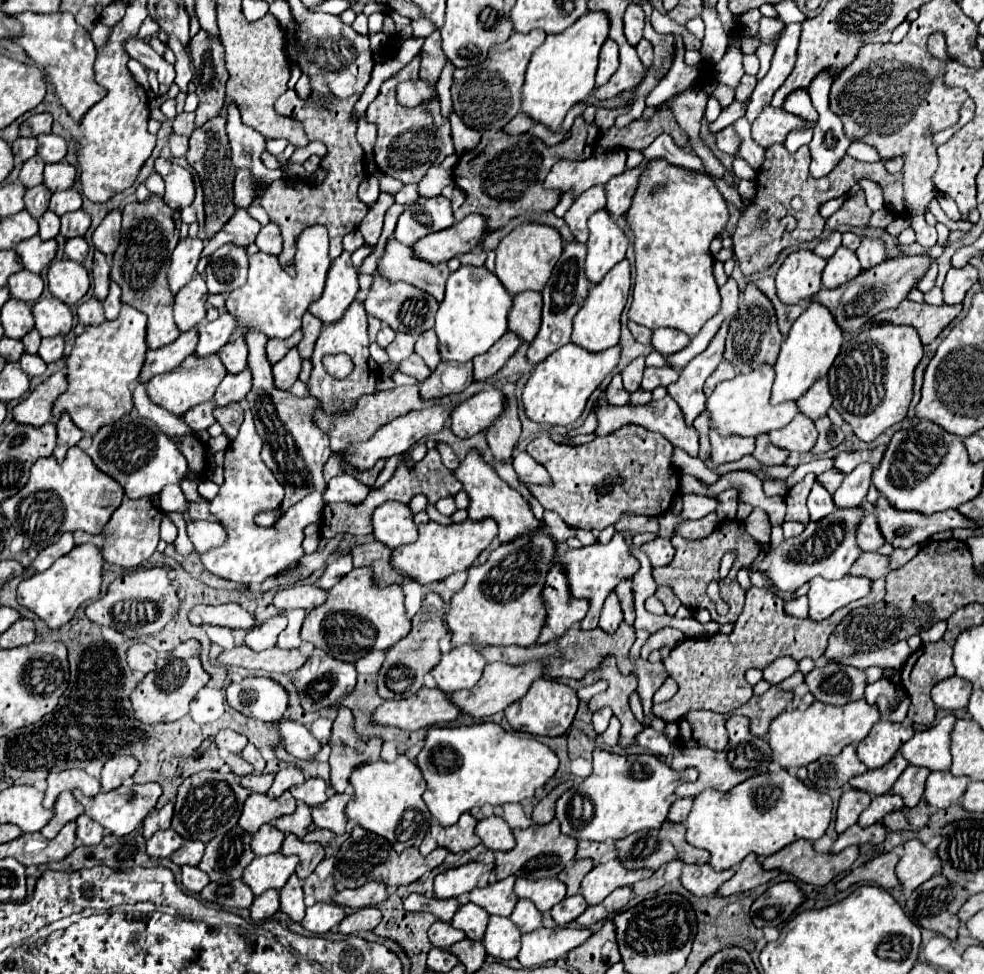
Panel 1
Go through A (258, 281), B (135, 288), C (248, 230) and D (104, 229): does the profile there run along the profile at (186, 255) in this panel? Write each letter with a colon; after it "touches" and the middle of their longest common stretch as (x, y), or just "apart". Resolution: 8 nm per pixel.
A: apart
B: touches (168, 269)
C: touches (202, 249)
D: apart

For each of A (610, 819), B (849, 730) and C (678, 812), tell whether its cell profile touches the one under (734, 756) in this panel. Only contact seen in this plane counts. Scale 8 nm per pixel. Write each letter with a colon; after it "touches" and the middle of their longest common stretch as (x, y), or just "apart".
A: touches (686, 781)
B: touches (770, 748)
C: touches (685, 796)

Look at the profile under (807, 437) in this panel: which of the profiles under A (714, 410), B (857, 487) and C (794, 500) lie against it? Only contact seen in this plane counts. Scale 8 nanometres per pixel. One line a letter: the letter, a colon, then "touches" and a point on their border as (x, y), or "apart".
A: touches (784, 425)
B: apart
C: apart

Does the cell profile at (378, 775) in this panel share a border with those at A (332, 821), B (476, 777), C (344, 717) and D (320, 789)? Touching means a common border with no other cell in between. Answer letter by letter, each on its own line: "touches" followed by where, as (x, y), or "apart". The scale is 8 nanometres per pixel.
A: touches (344, 810)
B: touches (425, 789)
C: touches (359, 766)
D: apart

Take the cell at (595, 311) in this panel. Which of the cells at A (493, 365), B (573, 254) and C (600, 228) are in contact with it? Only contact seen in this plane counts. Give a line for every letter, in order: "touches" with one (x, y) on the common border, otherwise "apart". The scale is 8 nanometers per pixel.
A: apart
B: touches (577, 312)
C: touches (607, 272)

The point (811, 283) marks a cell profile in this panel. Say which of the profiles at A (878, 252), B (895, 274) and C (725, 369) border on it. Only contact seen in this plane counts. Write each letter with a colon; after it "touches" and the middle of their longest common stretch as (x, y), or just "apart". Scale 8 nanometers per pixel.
A: apart
B: touches (814, 294)
C: apart

